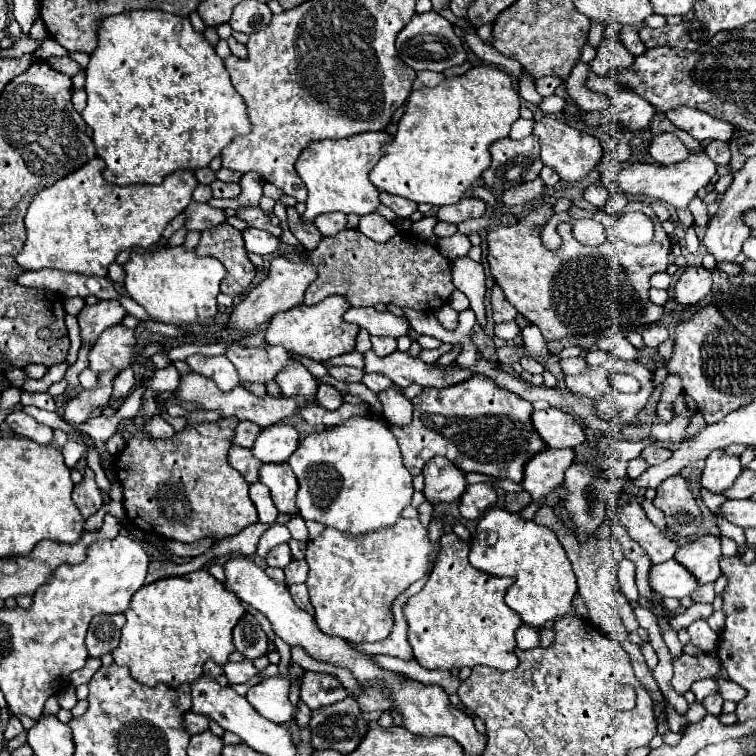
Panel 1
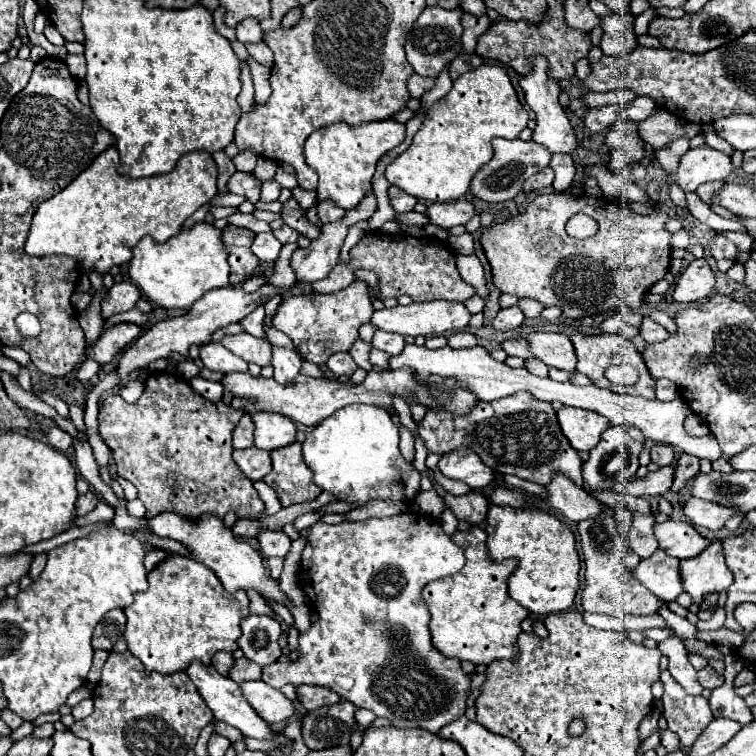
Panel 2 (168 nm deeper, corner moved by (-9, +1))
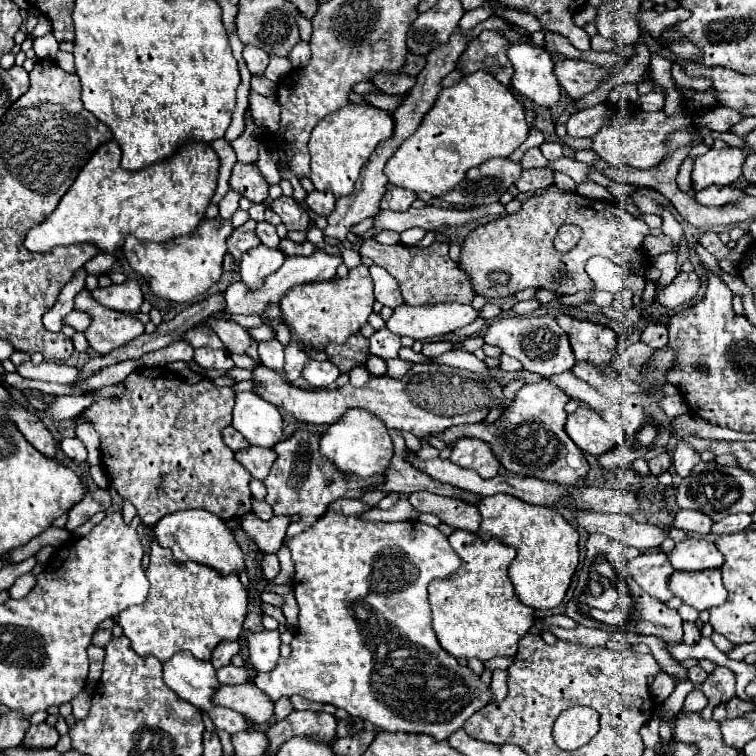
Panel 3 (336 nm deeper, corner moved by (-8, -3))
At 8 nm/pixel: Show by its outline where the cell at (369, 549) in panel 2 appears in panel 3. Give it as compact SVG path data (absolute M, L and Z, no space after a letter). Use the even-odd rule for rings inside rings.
M324 513L308 531L286 543L296 565L294 593L300 607L300 625L290 643L292 655L280 659L270 673L258 673L254 683L272 701L282 695L302 695L310 701L332 703L350 715L374 723L382 731L426 733L436 741L448 739L468 717L482 709L492 691L470 667L462 667L440 649L432 631L426 585L438 577L450 577L462 565L458 553L438 527L426 523L372 523L360 517Z

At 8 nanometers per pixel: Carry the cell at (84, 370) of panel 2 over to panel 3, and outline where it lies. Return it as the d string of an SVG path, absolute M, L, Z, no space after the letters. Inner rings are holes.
M26 361L18 367L18 373L26 379L40 379L40 381L52 381L52 383L68 383L78 379L78 369L66 363L48 363L42 361L40 365L34 365L32 361Z

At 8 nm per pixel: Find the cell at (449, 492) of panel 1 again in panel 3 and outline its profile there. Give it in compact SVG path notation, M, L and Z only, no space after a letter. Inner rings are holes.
M460 439L456 441L450 461L476 471L482 479L492 479L498 475L500 463L498 459L492 455L492 451L488 449L488 445L484 445L480 439Z

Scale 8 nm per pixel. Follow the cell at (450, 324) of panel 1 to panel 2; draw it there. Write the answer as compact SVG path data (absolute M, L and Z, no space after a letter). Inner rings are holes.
M425 301L425 303L411 303L407 307L393 307L393 309L381 309L373 313L371 323L383 331L391 331L391 333L401 333L401 335L433 335L433 333L445 333L445 331L461 331L463 327L467 327L471 319L471 313L467 311L467 307L463 303L457 301Z

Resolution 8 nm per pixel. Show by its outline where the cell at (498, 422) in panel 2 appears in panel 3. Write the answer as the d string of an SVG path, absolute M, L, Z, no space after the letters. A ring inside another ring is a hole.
M548 381L524 385L516 393L512 407L508 407L498 421L458 425L456 429L446 429L432 437L444 441L446 445L454 445L454 441L462 437L482 439L506 471L520 477L536 477L540 481L552 481L572 489L582 489L586 487L584 479L588 475L588 461L584 459L584 453L574 445L574 441L570 441L564 433L566 403L568 395Z

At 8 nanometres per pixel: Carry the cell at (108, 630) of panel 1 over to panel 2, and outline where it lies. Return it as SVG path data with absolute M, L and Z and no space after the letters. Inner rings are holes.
M111 609L105 617L97 623L93 631L93 649L111 651L113 643L123 635L125 629L125 613L121 609Z

